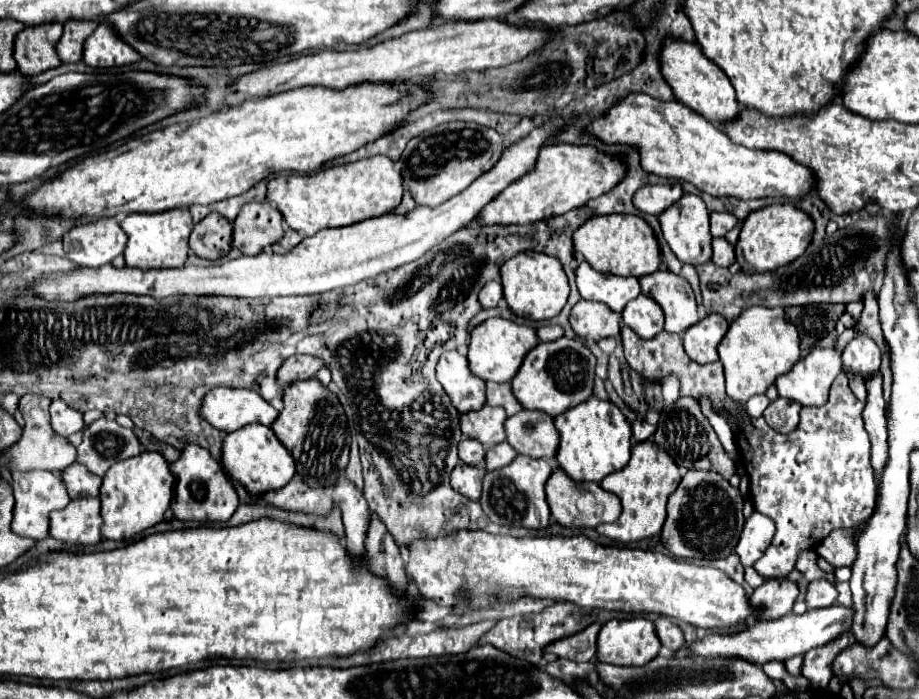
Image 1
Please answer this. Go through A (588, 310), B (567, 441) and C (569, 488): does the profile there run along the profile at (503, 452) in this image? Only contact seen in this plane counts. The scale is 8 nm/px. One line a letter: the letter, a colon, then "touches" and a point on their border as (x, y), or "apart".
A: apart
B: apart
C: apart

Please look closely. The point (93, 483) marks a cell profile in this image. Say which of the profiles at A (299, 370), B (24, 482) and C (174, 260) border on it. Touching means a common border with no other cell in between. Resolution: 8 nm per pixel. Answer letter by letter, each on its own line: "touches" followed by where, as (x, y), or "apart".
A: apart
B: touches (64, 486)
C: apart

